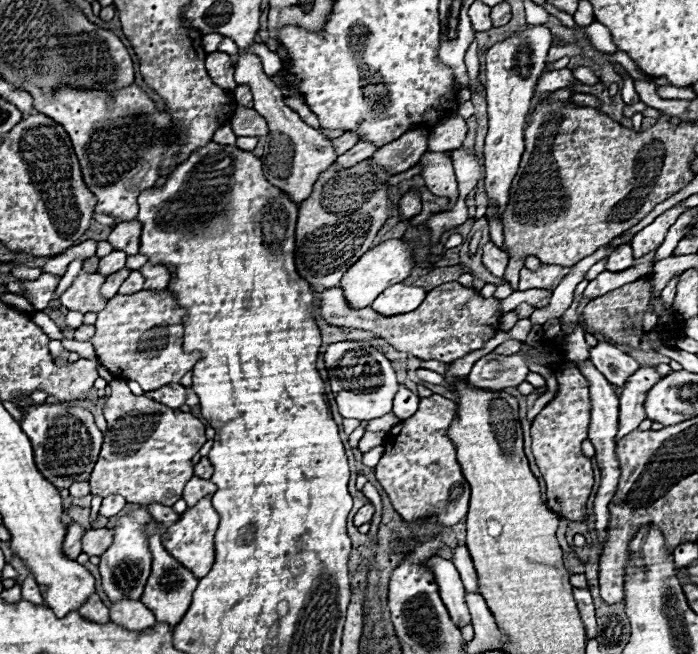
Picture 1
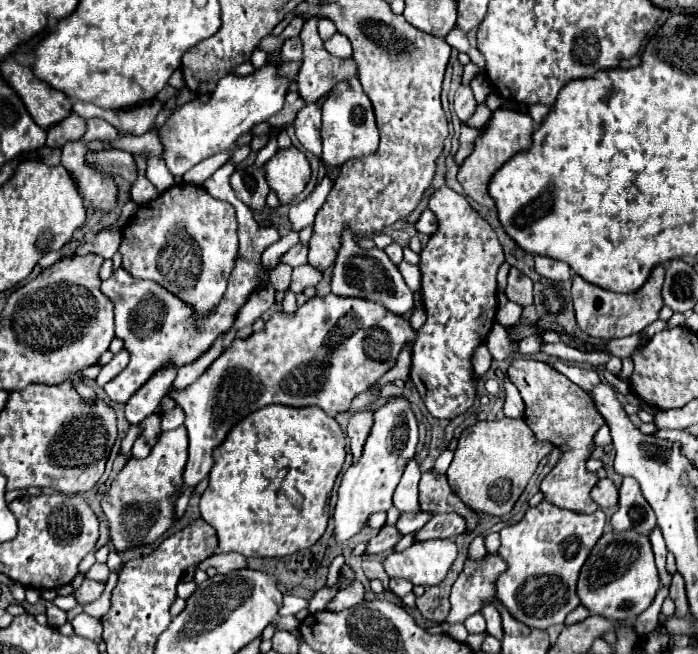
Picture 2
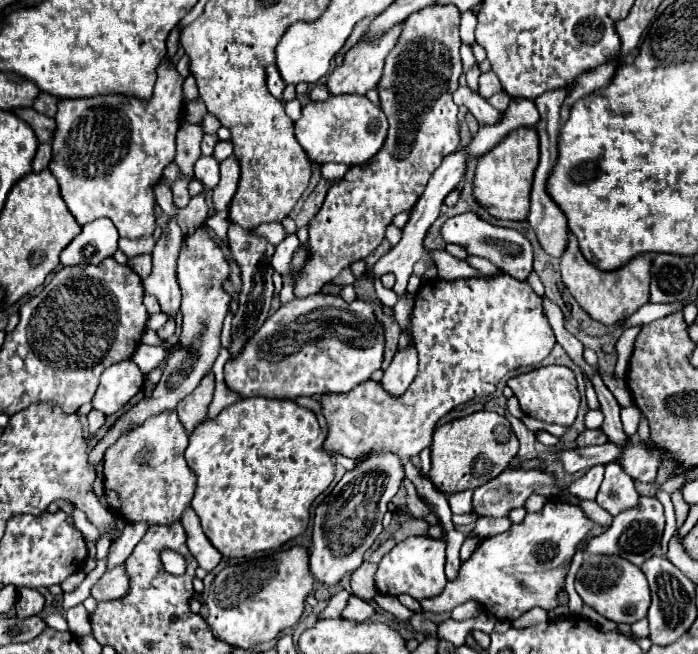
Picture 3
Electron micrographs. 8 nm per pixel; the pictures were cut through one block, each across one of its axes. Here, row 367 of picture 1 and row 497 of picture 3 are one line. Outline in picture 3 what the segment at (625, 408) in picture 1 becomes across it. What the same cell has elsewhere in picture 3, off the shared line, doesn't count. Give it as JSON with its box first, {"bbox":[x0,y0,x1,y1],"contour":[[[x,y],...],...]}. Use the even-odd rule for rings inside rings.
{"bbox":[588,496,664,566],"contour":[[[640,496],[640,502],[636,508],[630,508],[626,512],[620,512],[612,524],[606,528],[606,532],[594,536],[588,542],[588,552],[590,554],[600,554],[600,556],[622,556],[628,562],[642,566],[648,558],[660,552],[660,538],[664,530],[664,508],[658,502],[656,496]]]}

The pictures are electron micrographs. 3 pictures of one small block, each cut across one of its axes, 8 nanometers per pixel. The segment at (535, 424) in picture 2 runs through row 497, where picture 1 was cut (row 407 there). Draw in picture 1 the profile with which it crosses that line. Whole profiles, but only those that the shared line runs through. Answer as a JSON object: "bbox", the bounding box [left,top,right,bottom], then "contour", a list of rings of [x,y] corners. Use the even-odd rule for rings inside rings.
{"bbox":[532,368,594,522],"contour":[[[562,368],[556,372],[558,394],[542,408],[532,422],[532,452],[546,482],[548,508],[570,522],[586,522],[586,502],[594,486],[592,460],[582,454],[582,442],[588,438],[590,394],[588,380],[578,368]]]}

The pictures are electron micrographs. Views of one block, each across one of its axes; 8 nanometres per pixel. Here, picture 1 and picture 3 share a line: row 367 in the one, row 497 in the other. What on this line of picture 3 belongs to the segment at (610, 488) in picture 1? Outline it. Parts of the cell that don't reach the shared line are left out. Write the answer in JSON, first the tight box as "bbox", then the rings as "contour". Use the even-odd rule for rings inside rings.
{"bbox":[564,464,604,500],"contour":[[[596,464],[586,474],[572,480],[564,488],[564,492],[572,494],[572,496],[578,496],[578,498],[584,498],[584,500],[594,500],[598,488],[602,484],[602,476],[604,476],[604,464]]]}

